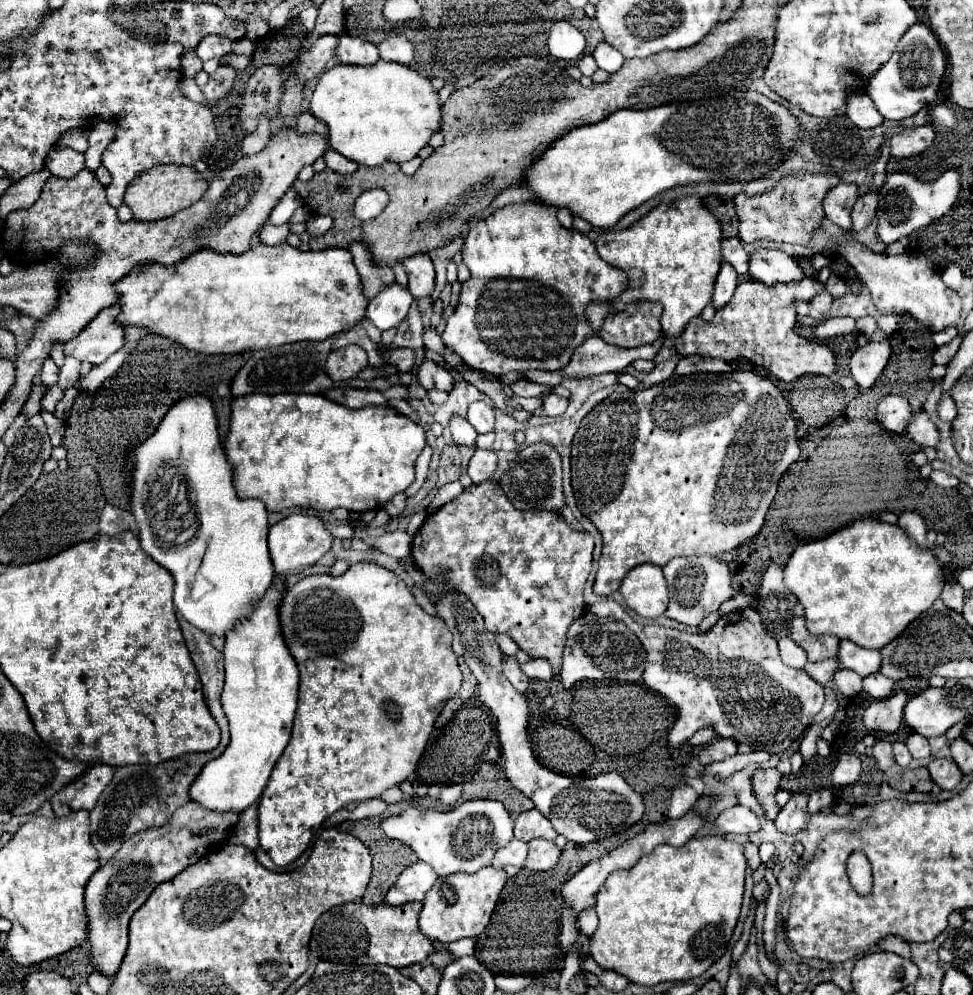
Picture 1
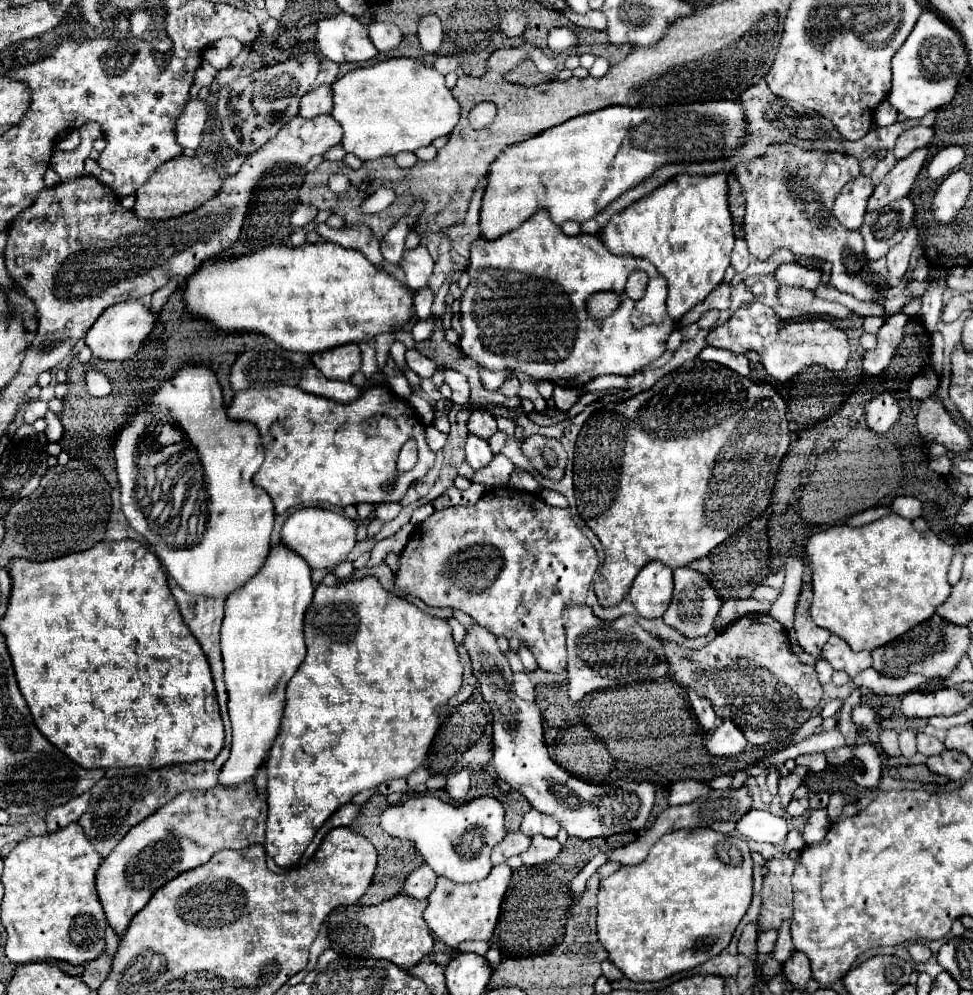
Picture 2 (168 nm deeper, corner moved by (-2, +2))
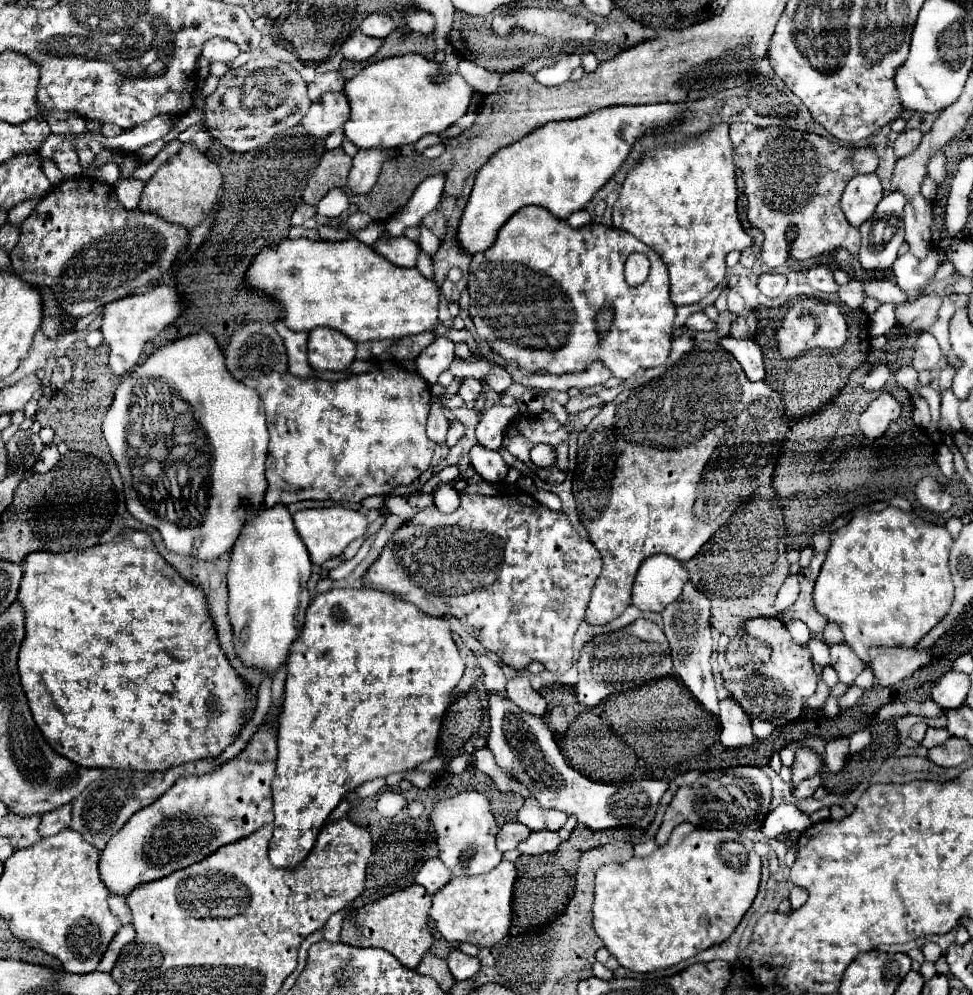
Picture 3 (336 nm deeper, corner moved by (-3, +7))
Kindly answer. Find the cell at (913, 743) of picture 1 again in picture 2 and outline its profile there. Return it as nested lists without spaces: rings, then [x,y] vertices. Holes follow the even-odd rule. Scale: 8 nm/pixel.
[[[917,733],[917,751],[919,753],[931,757],[931,755],[939,755],[943,749],[945,749],[945,745],[939,739],[925,735],[925,733]]]

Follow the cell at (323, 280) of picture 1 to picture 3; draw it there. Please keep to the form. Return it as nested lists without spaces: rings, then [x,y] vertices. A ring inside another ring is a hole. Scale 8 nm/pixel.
[[[308,238],[282,240],[278,246],[264,248],[246,272],[246,282],[262,294],[276,298],[286,314],[286,324],[292,330],[310,332],[316,326],[340,330],[354,342],[398,340],[412,334],[432,332],[438,324],[440,292],[434,280],[424,278],[416,268],[398,268],[370,246],[350,238],[344,242],[312,242]]]

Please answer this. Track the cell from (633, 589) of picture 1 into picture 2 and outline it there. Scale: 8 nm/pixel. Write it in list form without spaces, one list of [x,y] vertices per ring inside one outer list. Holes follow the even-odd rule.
[[[651,561],[635,577],[627,599],[635,605],[641,617],[661,617],[671,603],[673,575],[671,567]]]

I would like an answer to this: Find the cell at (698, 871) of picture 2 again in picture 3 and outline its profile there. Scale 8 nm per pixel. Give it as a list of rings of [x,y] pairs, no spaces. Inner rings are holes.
[[[687,824],[676,826],[670,840],[654,854],[630,858],[622,864],[606,864],[596,872],[594,930],[620,966],[628,970],[654,972],[670,968],[724,942],[756,898],[762,860],[756,854],[754,844],[732,830],[688,828]]]

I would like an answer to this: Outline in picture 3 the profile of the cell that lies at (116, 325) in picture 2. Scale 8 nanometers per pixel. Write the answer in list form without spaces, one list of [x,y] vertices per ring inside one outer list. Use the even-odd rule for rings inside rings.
[[[160,284],[146,294],[132,294],[104,306],[102,334],[104,342],[110,346],[110,368],[114,374],[122,376],[138,364],[140,352],[146,342],[156,338],[168,324],[172,324],[180,316],[180,312],[184,310],[182,302],[182,294],[176,286]]]

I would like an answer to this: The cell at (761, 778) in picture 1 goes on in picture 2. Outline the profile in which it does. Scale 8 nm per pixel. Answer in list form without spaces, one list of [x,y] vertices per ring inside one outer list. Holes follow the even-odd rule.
[[[795,767],[787,777],[779,777],[779,797],[781,797],[781,807],[787,807],[793,791],[799,787],[799,783],[803,781],[807,769],[805,767]]]

